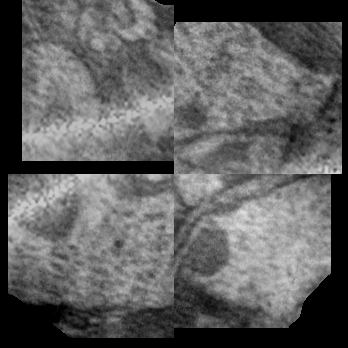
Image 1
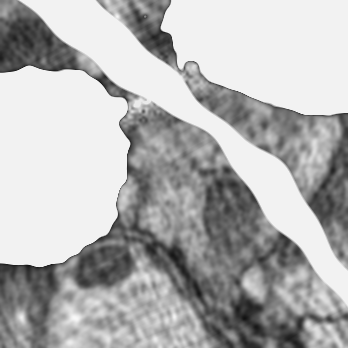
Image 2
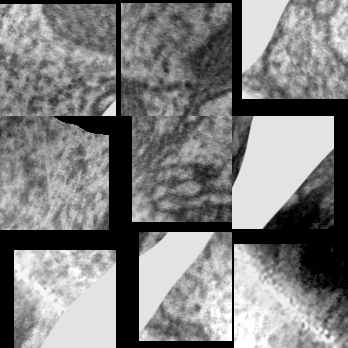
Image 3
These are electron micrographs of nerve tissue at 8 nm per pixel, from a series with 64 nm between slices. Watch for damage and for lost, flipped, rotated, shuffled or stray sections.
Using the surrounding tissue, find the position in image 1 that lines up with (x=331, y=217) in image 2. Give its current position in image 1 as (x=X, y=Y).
(x=124, y=81)

